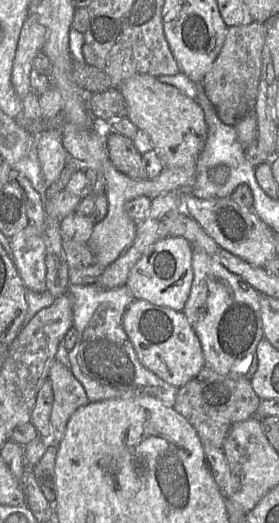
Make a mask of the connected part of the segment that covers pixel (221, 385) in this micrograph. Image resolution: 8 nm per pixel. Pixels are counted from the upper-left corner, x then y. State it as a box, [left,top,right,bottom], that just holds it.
[173,366,260,426]

